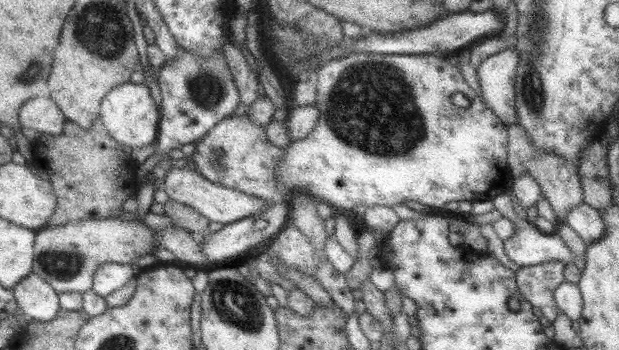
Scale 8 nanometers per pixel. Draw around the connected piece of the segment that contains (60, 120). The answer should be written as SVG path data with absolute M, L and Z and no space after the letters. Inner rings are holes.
M37 97L25 101L17 111L17 121L20 127L34 129L41 134L59 135L66 123L61 110L47 97Z

